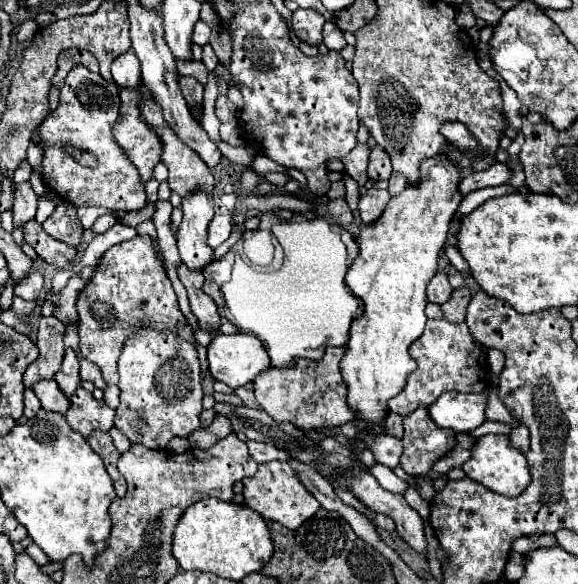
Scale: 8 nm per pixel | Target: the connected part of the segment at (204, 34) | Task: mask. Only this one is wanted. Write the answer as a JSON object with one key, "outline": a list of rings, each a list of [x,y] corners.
{"outline":[[[199,20],[199,22],[195,24],[195,30],[193,30],[193,42],[205,46],[205,44],[209,42],[209,34],[211,34],[211,28],[209,28],[203,20]]]}

